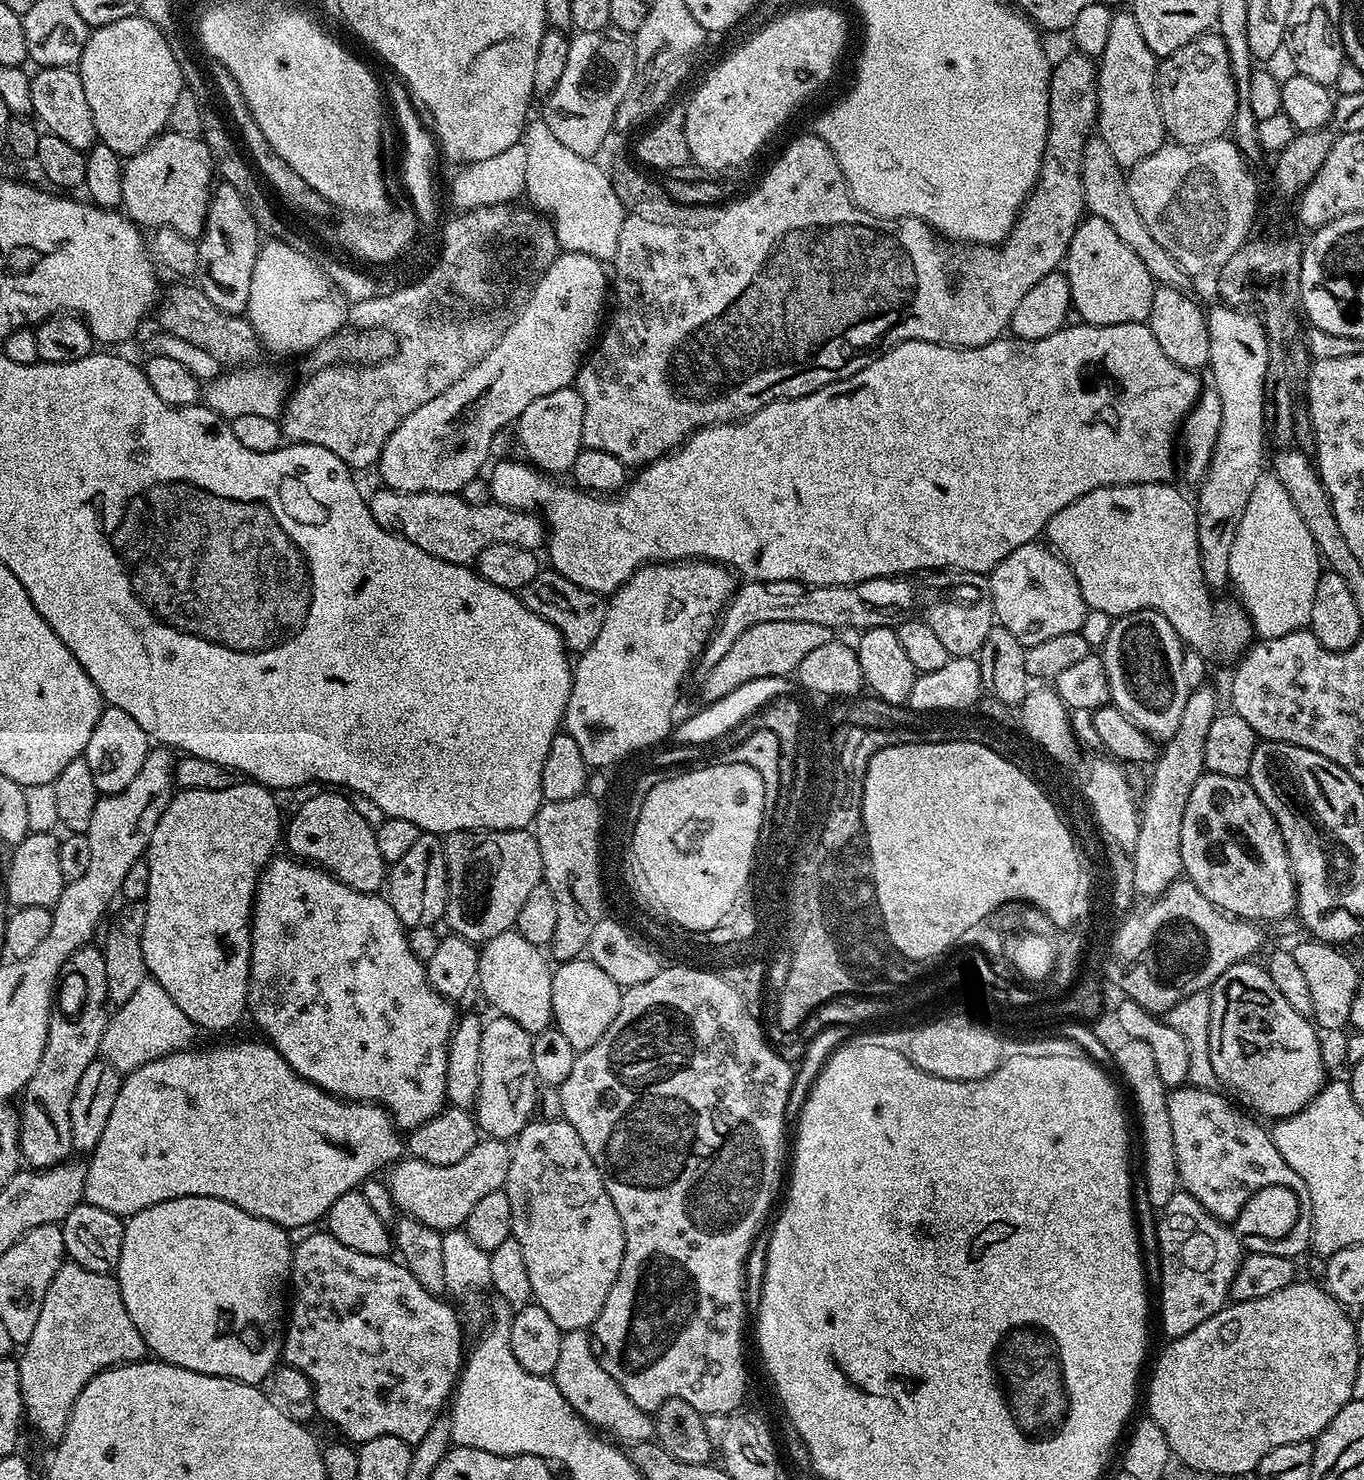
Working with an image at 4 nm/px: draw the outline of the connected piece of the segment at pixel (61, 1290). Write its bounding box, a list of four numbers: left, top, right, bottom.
[18,1262,149,1442]

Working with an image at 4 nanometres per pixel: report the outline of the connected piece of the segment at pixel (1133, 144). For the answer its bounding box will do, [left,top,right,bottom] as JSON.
[1096,11,1166,166]

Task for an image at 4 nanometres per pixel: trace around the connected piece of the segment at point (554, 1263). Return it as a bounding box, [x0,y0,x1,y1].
[506,1118,624,1333]

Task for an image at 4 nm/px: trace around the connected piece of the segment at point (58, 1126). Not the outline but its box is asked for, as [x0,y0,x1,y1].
[19,944,110,1170]

